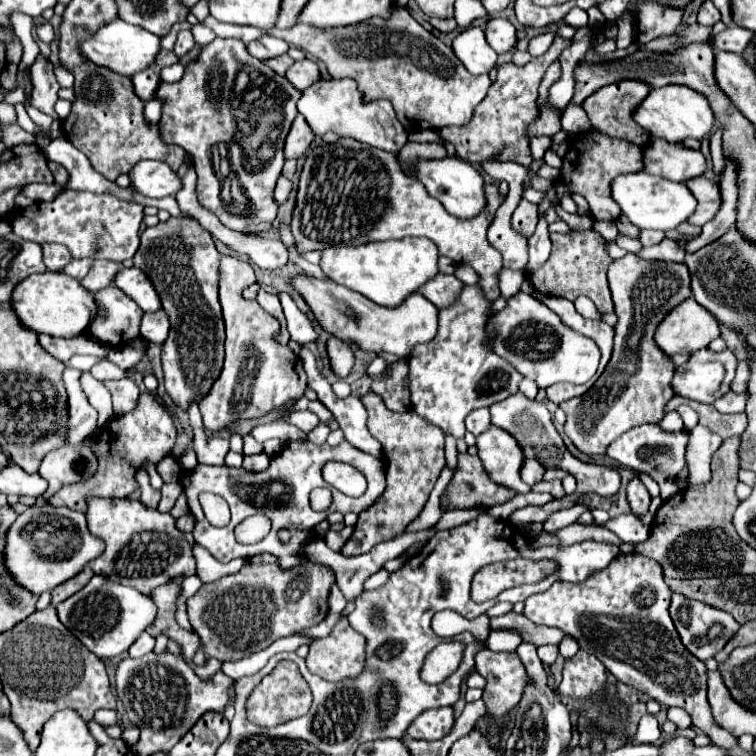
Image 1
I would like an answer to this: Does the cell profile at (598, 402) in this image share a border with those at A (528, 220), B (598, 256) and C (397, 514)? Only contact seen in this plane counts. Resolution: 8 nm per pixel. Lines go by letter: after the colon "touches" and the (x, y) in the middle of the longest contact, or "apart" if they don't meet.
A: apart
B: touches (609, 286)
C: apart

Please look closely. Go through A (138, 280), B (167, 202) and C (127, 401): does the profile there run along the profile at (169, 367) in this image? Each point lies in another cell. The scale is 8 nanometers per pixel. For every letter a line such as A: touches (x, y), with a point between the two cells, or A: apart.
A: touches (152, 284)
B: touches (181, 216)
C: apart

